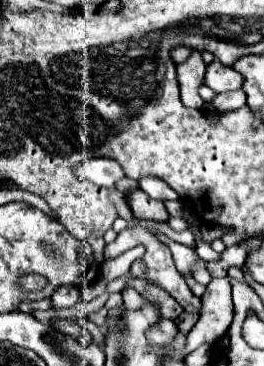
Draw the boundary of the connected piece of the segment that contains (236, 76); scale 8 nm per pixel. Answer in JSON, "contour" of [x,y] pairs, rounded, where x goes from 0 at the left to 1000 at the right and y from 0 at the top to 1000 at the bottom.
{"contour":[[[822,161],[784,178],[777,232],[799,238],[814,254],[852,254],[852,249],[913,243],[913,227],[920,227],[920,210],[883,183],[860,183],[837,167],[822,167]]]}

